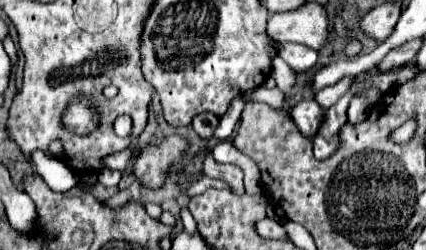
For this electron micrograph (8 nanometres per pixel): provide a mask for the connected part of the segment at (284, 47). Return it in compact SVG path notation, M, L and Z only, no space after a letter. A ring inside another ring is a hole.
M291 42L279 44L277 46L277 56L283 58L295 72L307 70L307 68L315 66L315 62L317 62L317 52L315 50L311 50L307 46L301 46L301 44L291 44Z

